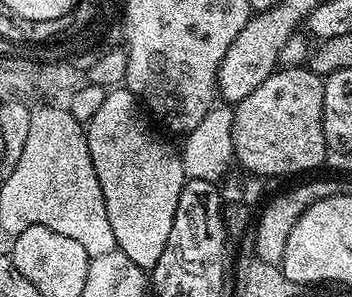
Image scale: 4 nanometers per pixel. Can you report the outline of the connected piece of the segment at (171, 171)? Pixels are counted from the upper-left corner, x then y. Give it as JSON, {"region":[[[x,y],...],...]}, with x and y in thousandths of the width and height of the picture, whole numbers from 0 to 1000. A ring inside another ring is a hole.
{"region":[[[344,286],[298,316],[278,380],[244,414],[256,532],[298,663],[324,811],[335,842],[406,906],[440,899],[449,865],[460,865],[460,838],[472,838],[506,663],[528,613],[503,498],[455,468],[418,397],[381,310]]]}

